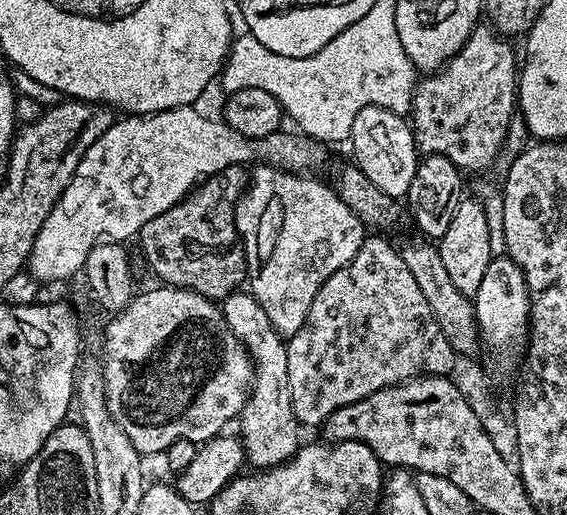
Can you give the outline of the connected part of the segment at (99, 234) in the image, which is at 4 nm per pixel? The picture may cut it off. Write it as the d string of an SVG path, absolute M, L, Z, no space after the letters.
M190 105L188 107L172 107L169 111L156 111L153 115L134 115L130 114L128 117L118 118L107 129L107 133L103 133L91 145L91 149L87 149L87 153L83 153L83 157L79 161L79 165L73 174L73 180L67 185L67 189L63 189L63 193L59 197L59 201L55 205L55 209L51 209L51 213L47 213L47 221L43 221L43 229L39 229L39 233L35 237L35 245L33 252L29 255L27 270L38 279L42 285L49 285L49 283L61 283L64 279L69 279L73 274L80 272L84 268L87 261L87 253L91 253L91 249L96 243L102 242L106 239L109 241L129 241L129 238L140 236L141 227L147 225L147 221L151 221L151 217L159 217L159 213L163 213L167 209L171 209L180 199L184 199L202 179L210 175L218 175L223 169L232 167L234 165L248 164L248 159L257 159L253 161L264 161L268 166L279 167L282 171L295 171L298 173L308 172L308 167L313 167L317 163L317 158L320 157L323 151L322 144L318 143L316 139L309 138L308 135L291 132L288 129L282 129L271 133L265 139L248 139L243 137L235 129L231 129L228 123L218 121L216 123L213 119L208 119L201 111L196 111L196 106Z

